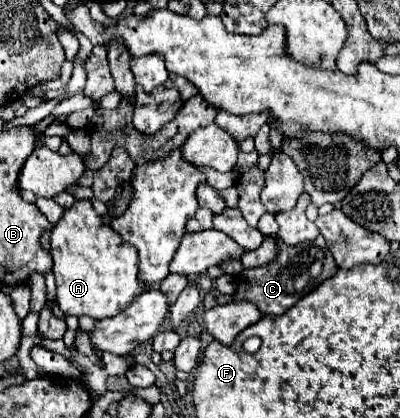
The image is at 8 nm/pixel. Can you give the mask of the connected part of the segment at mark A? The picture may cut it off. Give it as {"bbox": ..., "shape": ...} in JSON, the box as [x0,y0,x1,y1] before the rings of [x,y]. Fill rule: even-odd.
{"bbox":[51,199,143,319],"shape":[[[79,199],[73,203],[73,207],[65,209],[63,217],[57,221],[57,225],[51,231],[51,255],[53,255],[53,271],[57,279],[57,303],[63,313],[81,317],[89,315],[93,319],[105,319],[113,317],[131,305],[135,297],[143,291],[143,285],[137,279],[139,267],[137,267],[137,253],[135,247],[123,243],[123,239],[99,217],[87,199]]]}

